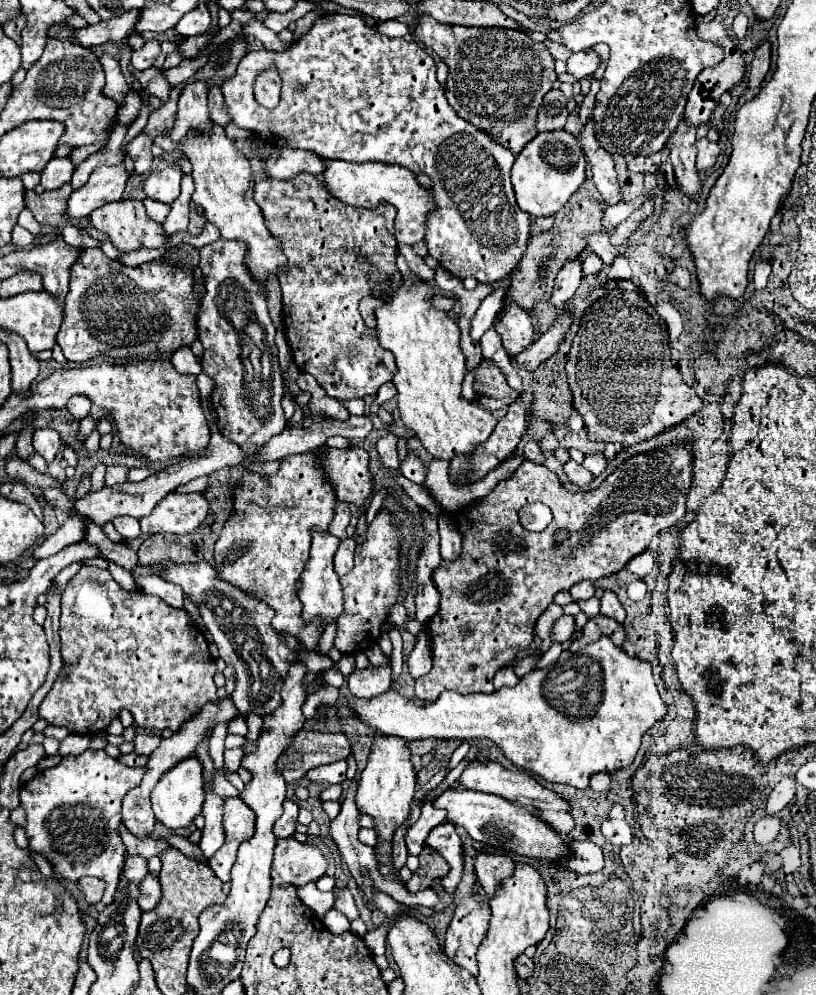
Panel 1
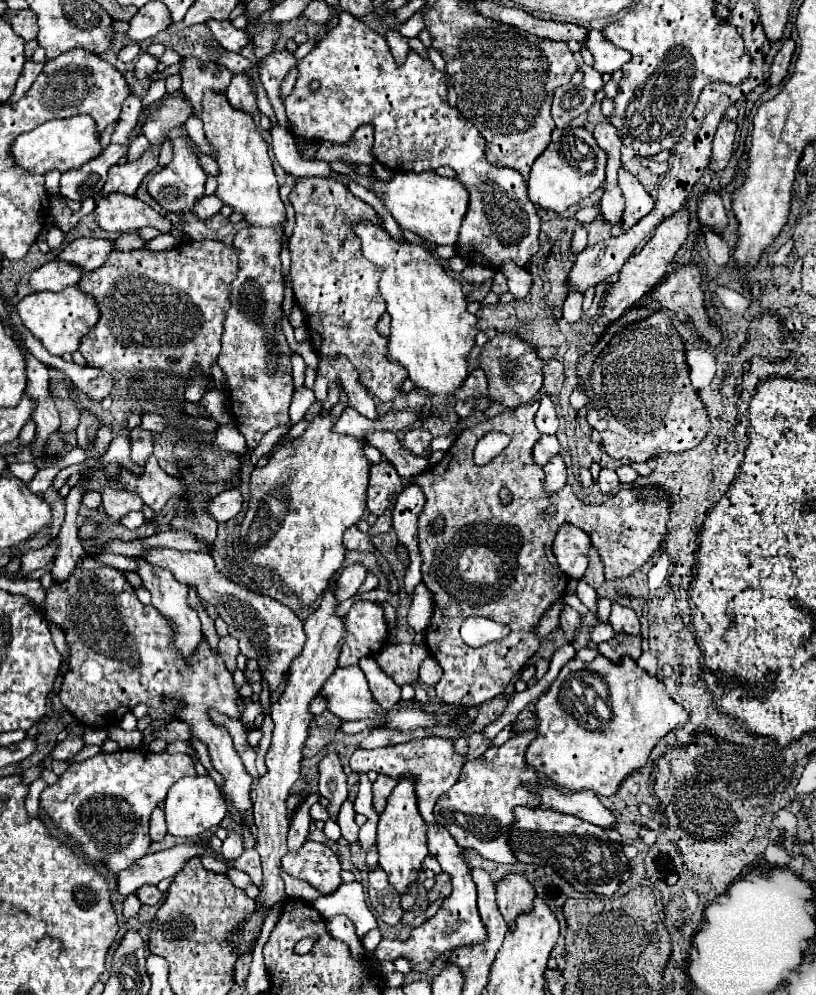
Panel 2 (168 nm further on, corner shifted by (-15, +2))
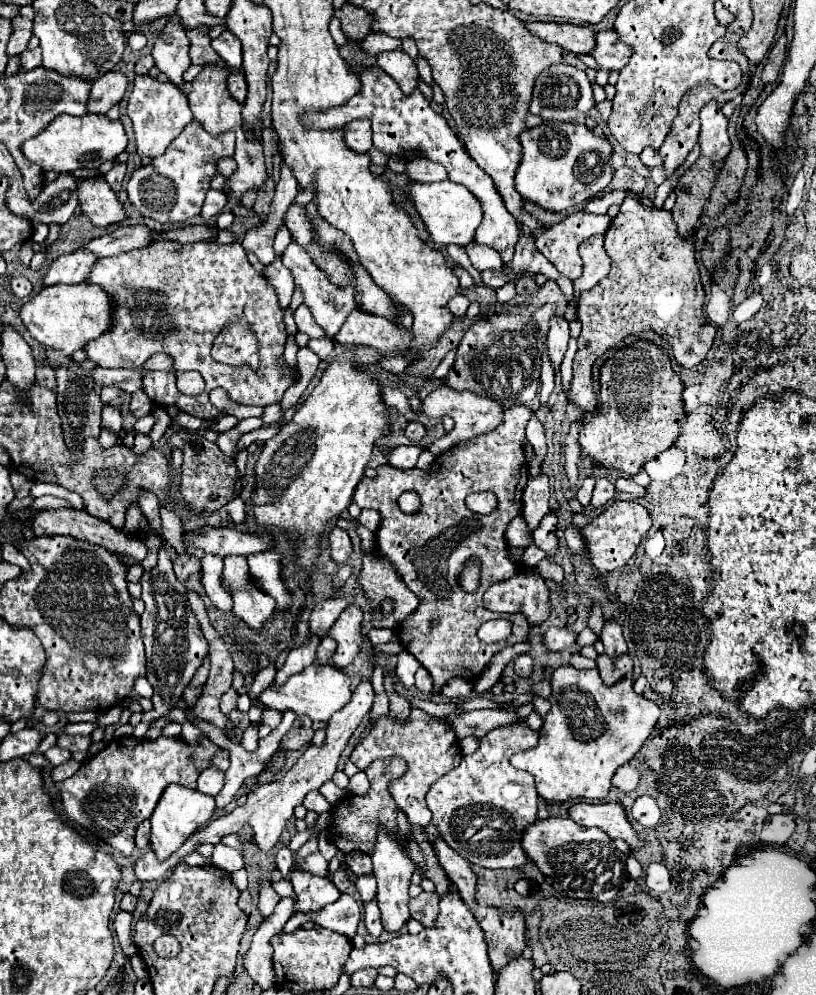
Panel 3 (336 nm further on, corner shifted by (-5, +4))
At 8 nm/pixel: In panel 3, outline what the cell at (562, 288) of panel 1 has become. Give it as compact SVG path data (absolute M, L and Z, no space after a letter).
M554 316L550 320L550 332L548 332L548 354L554 370L560 368L560 362L568 348L568 338L570 338L568 320L564 316Z

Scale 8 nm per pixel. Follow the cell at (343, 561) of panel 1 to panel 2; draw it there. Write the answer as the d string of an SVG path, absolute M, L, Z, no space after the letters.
M352 564L352 566L344 568L340 578L336 580L336 586L334 586L336 602L340 604L340 602L352 598L358 592L358 588L362 586L364 578L366 578L366 570L362 564Z

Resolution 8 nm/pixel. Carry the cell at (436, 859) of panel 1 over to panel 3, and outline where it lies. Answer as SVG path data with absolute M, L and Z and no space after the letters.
M422 892L418 898L412 898L408 902L412 918L422 922L424 926L434 926L434 920L438 916L438 900L440 896L436 892Z

